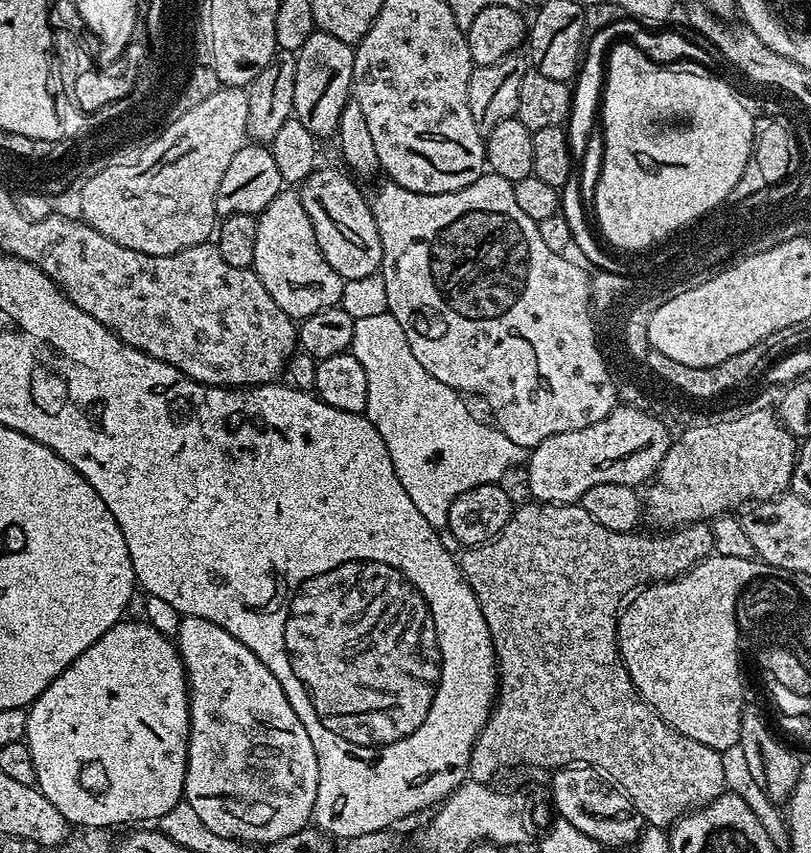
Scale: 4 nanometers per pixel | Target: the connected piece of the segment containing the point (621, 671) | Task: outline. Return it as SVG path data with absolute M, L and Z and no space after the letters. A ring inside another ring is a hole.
M527 502L515 509L506 522L506 526L496 539L486 544L474 544L463 549L459 553L458 563L460 572L464 575L464 581L474 590L474 598L478 598L478 606L482 610L482 618L486 618L486 626L490 630L492 649L496 652L496 671L498 673L498 687L496 690L496 703L492 706L492 713L488 715L486 726L478 734L478 738L472 744L472 753L468 759L467 775L474 782L491 785L495 776L503 774L507 768L516 768L519 764L529 764L532 768L566 768L569 766L583 766L595 768L603 774L611 783L623 792L633 806L642 814L645 825L656 828L671 829L672 825L682 816L695 812L698 808L704 808L710 802L714 802L726 790L724 784L724 759L721 753L716 752L710 746L702 746L702 742L694 742L686 738L678 730L674 730L661 718L656 711L640 696L640 692L634 686L630 674L626 670L624 660L620 656L620 644L616 641L616 622L622 611L622 605L626 598L631 597L637 590L643 589L649 584L660 584L664 580L673 580L682 574L686 574L695 564L702 562L706 557L713 555L714 534L712 525L708 522L699 524L685 524L671 530L657 531L657 536L651 536L648 532L637 530L634 532L615 532L606 530L606 526L598 526L590 514L575 504L542 504L539 502Z

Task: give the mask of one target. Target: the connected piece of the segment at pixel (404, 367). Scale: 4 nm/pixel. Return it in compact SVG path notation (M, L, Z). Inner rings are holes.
M391 312L354 319L354 338L350 351L366 370L368 421L374 430L378 430L378 434L382 434L382 442L386 442L386 450L390 450L390 462L394 462L394 474L398 474L398 482L402 482L406 494L410 494L410 502L414 502L430 526L437 530L447 529L450 506L454 506L454 498L458 498L458 494L466 494L466 490L474 490L474 486L500 484L512 464L525 459L525 449L510 442L510 438L506 438L506 434L502 434L491 423L483 424L464 405L465 397L461 393L446 386L446 382L438 382L430 370L423 368L422 362L414 358L414 350L410 350L410 342L406 342L406 333L402 326L398 326L398 318L394 318Z

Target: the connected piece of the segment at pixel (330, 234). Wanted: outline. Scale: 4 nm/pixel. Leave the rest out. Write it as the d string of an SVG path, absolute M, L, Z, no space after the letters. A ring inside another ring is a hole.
M322 166L304 180L299 191L300 200L311 216L319 249L343 281L379 273L382 262L382 238L374 222L372 205L355 182L347 171Z

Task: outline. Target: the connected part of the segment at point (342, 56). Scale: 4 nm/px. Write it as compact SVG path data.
M317 30L310 34L310 38L306 38L306 46L302 46L295 55L294 119L302 122L302 126L306 126L306 130L318 138L335 137L342 110L352 96L353 45L342 42L342 38L334 38L334 34Z

